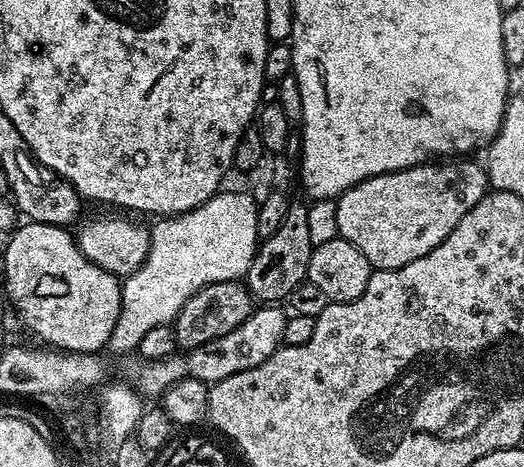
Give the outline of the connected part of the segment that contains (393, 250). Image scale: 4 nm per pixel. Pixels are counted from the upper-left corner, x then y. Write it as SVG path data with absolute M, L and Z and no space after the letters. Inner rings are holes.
M428 162L353 186L338 197L333 208L338 235L357 246L375 270L403 268L429 254L489 188L479 164L459 163L463 162Z

